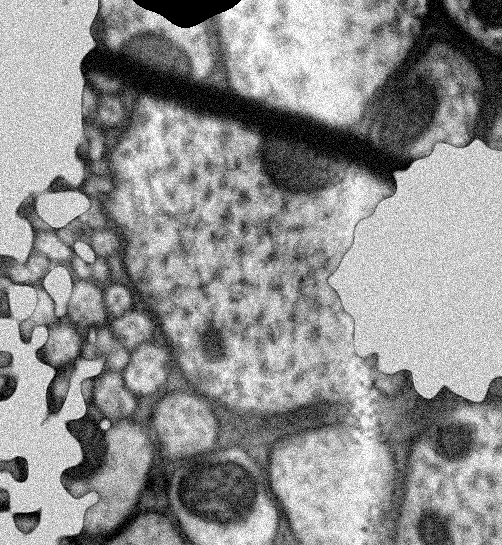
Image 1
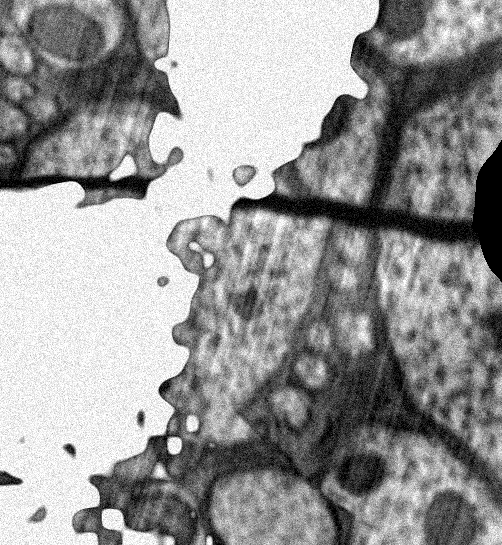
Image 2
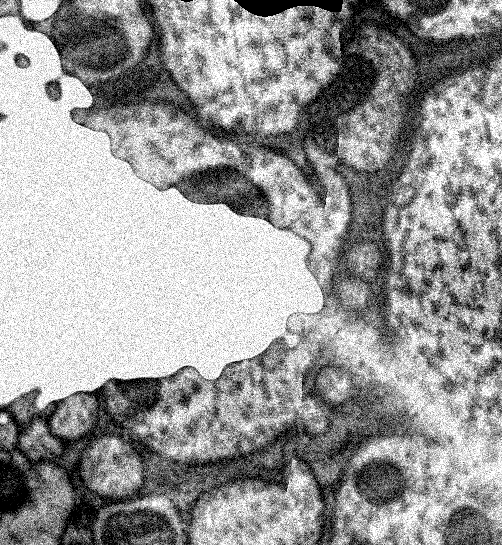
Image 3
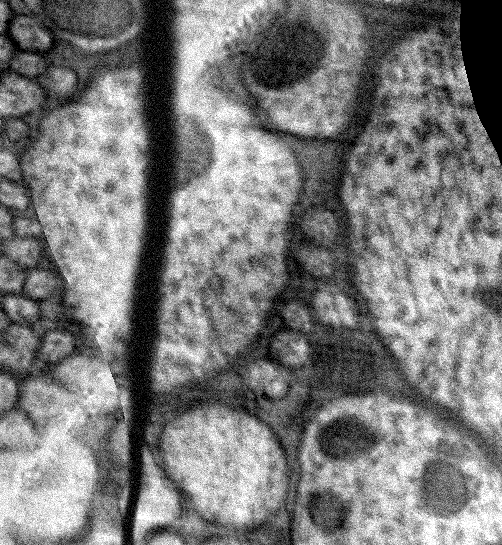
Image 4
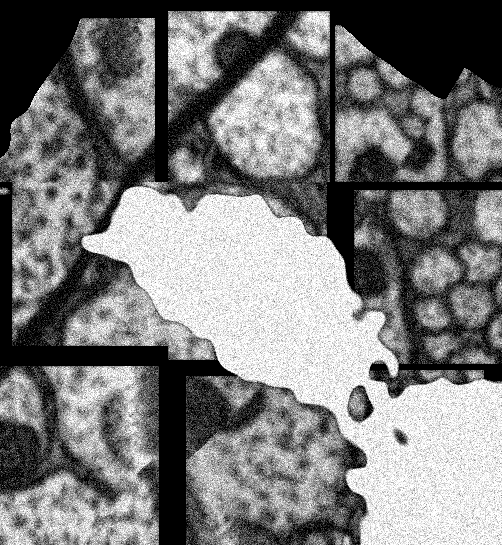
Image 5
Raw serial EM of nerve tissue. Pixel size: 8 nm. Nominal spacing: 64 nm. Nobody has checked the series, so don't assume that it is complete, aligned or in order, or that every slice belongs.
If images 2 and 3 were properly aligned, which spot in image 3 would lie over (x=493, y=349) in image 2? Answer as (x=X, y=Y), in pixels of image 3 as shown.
(x=501, y=367)

